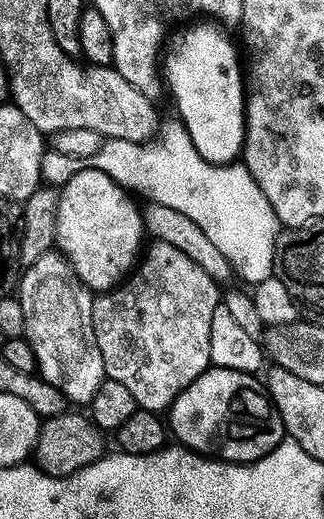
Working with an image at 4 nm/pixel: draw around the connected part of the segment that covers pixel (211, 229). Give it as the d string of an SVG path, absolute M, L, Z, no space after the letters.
M164 123L161 128L161 135L150 142L138 144L137 142L125 142L124 140L104 139L100 148L93 157L93 166L109 178L121 185L122 188L132 193L140 192L143 196L151 196L154 203L161 206L169 206L173 210L185 213L205 234L205 238L225 258L229 258L234 275L240 276L248 286L254 286L268 280L273 275L275 266L275 240L279 237L281 225L279 219L273 214L273 208L261 194L257 182L242 163L232 162L229 164L210 164L193 146L190 134L183 127L182 123Z

